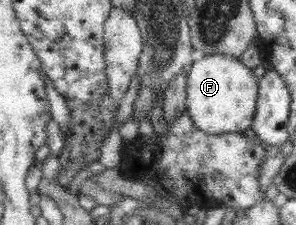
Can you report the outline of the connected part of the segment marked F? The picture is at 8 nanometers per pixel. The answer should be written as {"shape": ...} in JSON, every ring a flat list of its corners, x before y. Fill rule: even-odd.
{"shape":[[211,54,203,57,190,68,187,78,186,110,195,121,195,126,207,134,242,133,251,128,258,109,260,80,255,78,253,70,240,59,230,55]]}

